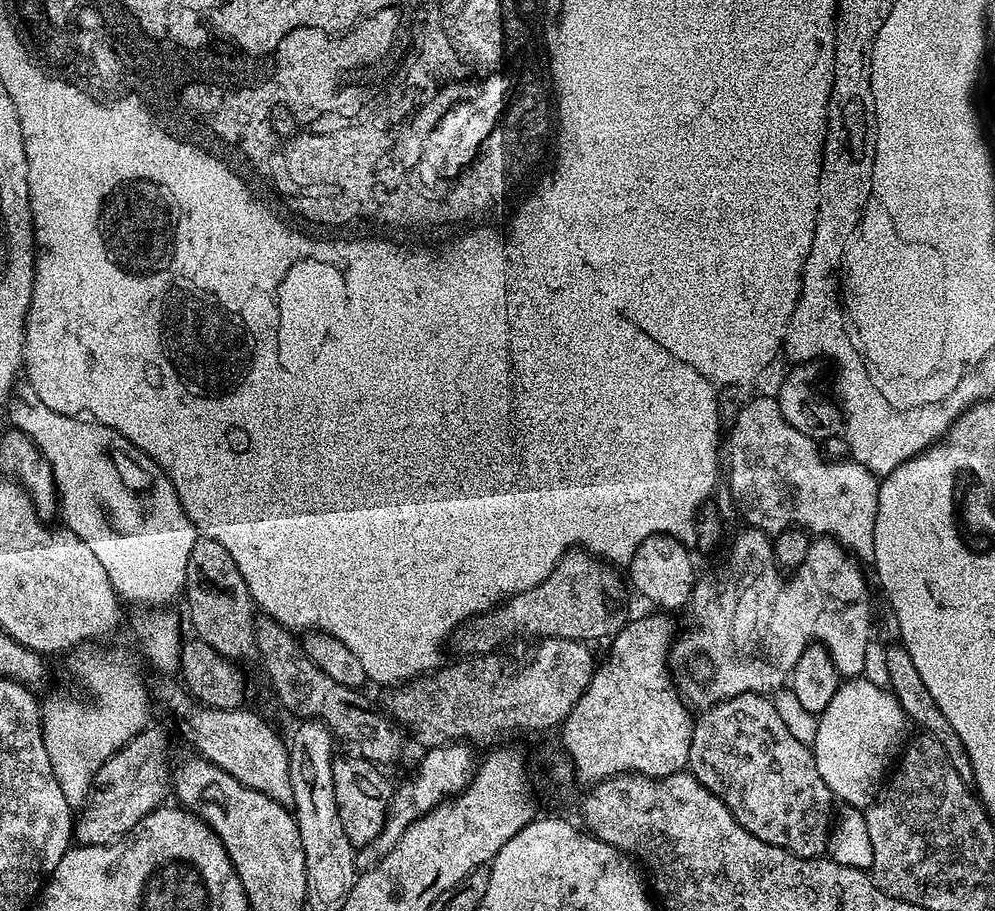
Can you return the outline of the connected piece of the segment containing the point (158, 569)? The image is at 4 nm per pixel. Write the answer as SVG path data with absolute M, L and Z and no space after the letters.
M18 382L12 387L12 392L8 396L6 411L8 411L8 420L12 423L9 425L11 425L15 431L26 434L26 436L34 442L34 446L37 450L50 462L52 473L56 479L58 512L61 517L64 515L63 523L71 532L78 534L78 538L82 538L82 542L86 542L86 546L90 546L90 551L98 557L98 562L102 562L102 567L106 569L106 574L110 578L110 582L114 586L114 590L121 601L145 600L146 603L152 604L148 606L171 605L168 603L170 603L176 595L179 597L184 591L187 566L190 562L190 552L194 550L194 546L196 545L198 530L194 526L194 522L190 522L186 510L182 510L182 502L178 502L178 494L174 490L174 486L166 473L161 470L145 452L138 450L138 446L134 446L126 438L122 438L122 434L118 434L118 430L114 430L105 424L99 424L97 420L91 418L63 416L54 410L50 410L50 406L46 406L46 402L42 402L42 398L38 398L38 394L34 394L34 386L30 386L26 382Z

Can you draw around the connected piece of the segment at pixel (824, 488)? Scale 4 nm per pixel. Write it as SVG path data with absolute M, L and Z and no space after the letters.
M761 394L750 403L752 408L752 488L776 488L776 524L801 528L804 524L864 524L864 508L872 508L879 479L864 464L842 460L825 464L817 446L805 431L788 425L777 399Z

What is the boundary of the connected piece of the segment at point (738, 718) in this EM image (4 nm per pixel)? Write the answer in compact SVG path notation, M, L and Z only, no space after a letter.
M747 692L703 709L692 726L687 771L702 782L706 790L720 797L736 821L754 834L754 838L762 838L762 842L785 848L795 856L820 858L829 851L830 829L834 824L834 797L826 782L822 782L822 774L818 774L811 747L794 738L767 695Z

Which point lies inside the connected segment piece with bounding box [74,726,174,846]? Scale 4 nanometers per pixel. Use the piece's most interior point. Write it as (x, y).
(132, 783)

